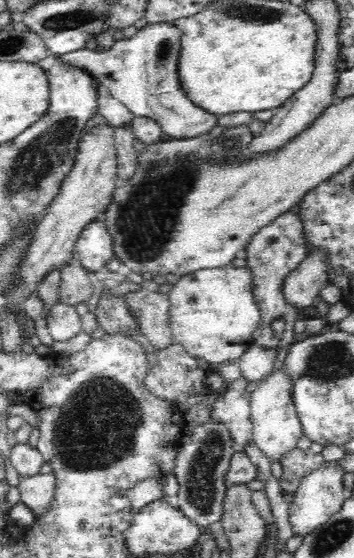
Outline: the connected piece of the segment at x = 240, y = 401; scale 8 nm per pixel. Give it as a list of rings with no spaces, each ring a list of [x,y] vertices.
[[[238,380],[231,392],[228,392],[214,406],[211,419],[221,421],[230,430],[234,441],[234,450],[243,451],[255,446],[252,435],[252,422],[250,421],[250,397],[246,391],[247,382]]]

